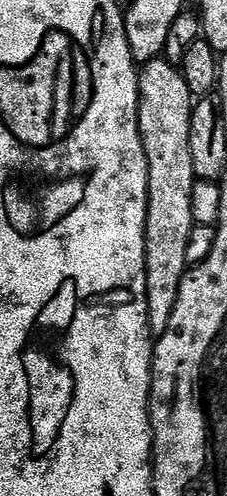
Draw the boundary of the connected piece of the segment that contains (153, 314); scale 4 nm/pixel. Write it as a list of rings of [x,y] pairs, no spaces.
[[[156,56],[148,62],[142,63],[137,74],[137,129],[139,139],[143,145],[147,169],[146,218],[144,220],[144,252],[146,254],[147,278],[147,321],[150,329],[161,332],[167,327],[175,307],[179,282],[185,273],[186,246],[189,243],[187,234],[191,228],[191,202],[187,193],[193,183],[191,168],[191,154],[188,152],[187,140],[191,127],[191,107],[193,95],[185,84],[182,73],[175,70],[163,59]]]

